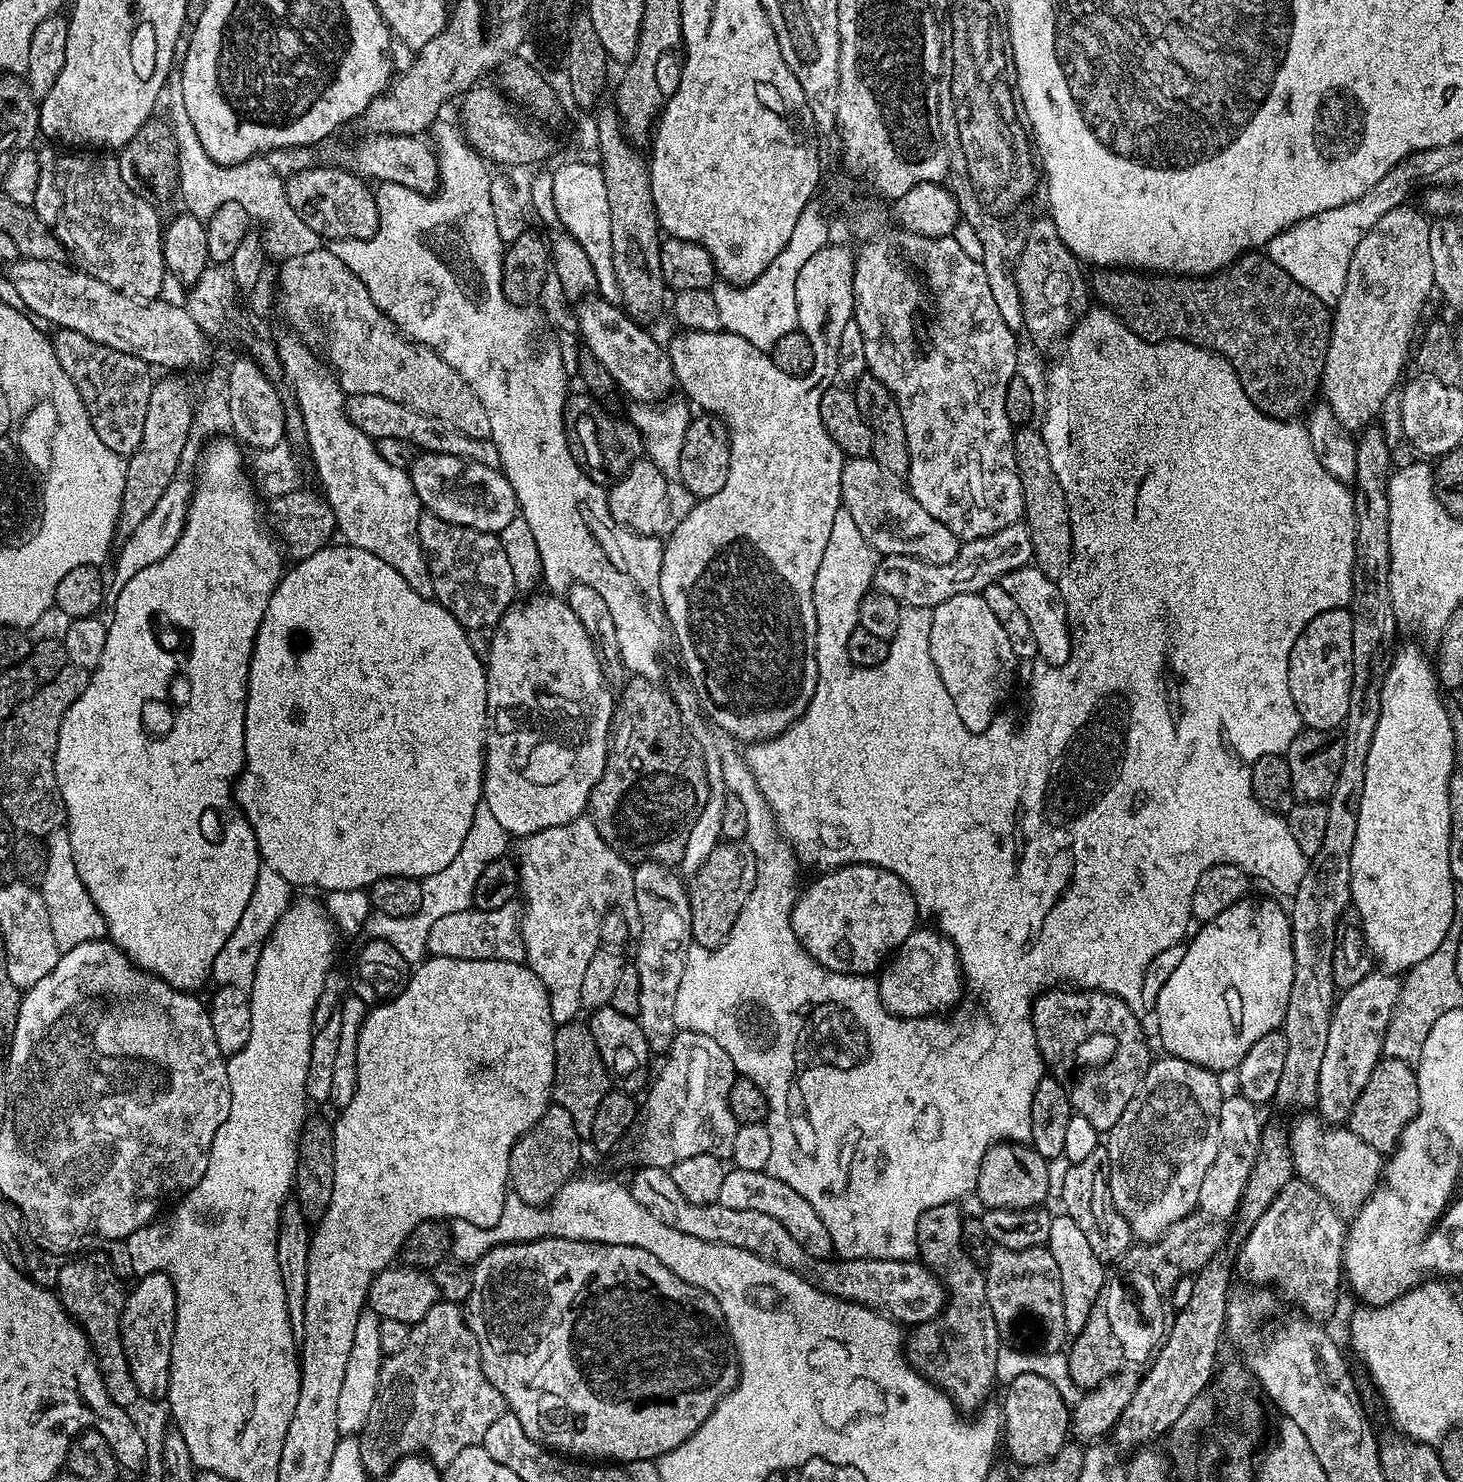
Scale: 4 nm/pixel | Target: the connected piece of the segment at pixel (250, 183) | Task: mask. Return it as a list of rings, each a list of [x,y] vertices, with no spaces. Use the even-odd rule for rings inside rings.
[[[186,106],[180,107],[180,137],[176,140],[176,153],[180,163],[180,178],[178,181],[178,196],[184,199],[183,207],[194,218],[207,222],[210,214],[218,210],[218,206],[226,202],[239,202],[246,210],[246,214],[252,216],[253,221],[264,224],[275,222],[280,209],[284,210],[286,200],[286,190],[284,189],[285,177],[276,173],[276,168],[271,164],[268,158],[253,158],[244,160],[240,164],[219,164],[202,150],[202,142],[198,142],[198,134],[194,131],[194,124],[190,122],[190,114],[186,114]]]

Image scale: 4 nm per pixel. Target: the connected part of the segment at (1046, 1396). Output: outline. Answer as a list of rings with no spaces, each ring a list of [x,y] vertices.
[[[1022,1374],[1004,1389],[1004,1420],[1002,1419],[1002,1444],[1017,1460],[1017,1465],[1044,1464],[1070,1436],[1070,1409],[1055,1384],[1038,1378],[1038,1374]]]

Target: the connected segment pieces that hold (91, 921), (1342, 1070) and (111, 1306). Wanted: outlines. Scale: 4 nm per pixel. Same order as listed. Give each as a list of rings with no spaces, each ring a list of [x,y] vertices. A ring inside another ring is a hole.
[[[67,827],[54,830],[46,837],[48,845],[48,861],[44,867],[44,879],[38,887],[46,902],[46,910],[50,913],[50,930],[54,930],[54,942],[58,942],[61,952],[74,946],[82,946],[82,942],[105,939],[108,927],[94,906],[94,898],[82,886],[82,878],[78,878],[78,866],[74,866],[74,850],[70,850],[70,834]]]
[[[1373,970],[1358,982],[1358,986],[1350,986],[1339,993],[1330,1018],[1330,1035],[1326,1037],[1322,1070],[1318,1074],[1318,1102],[1315,1107],[1320,1119],[1329,1125],[1340,1126],[1347,1121],[1354,1110],[1354,1102],[1384,1056],[1386,1026],[1390,1026],[1390,1014],[1398,1002],[1401,983],[1399,975]]]
[[[92,1252],[89,1256],[80,1256],[77,1260],[61,1263],[60,1273],[56,1279],[55,1291],[61,1304],[72,1319],[79,1324],[92,1347],[92,1353],[102,1374],[102,1382],[106,1386],[106,1394],[119,1408],[131,1409],[135,1400],[141,1399],[138,1386],[134,1386],[134,1374],[130,1374],[130,1366],[126,1362],[126,1350],[122,1350],[122,1334],[120,1333],[120,1315],[124,1309],[126,1287],[120,1281],[112,1264],[100,1252]]]

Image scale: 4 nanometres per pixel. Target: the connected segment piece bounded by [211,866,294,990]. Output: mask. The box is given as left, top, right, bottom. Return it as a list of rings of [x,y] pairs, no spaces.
[[[261,867],[258,870],[258,878],[254,878],[254,894],[250,894],[250,902],[246,902],[246,910],[242,914],[238,926],[234,926],[234,934],[218,950],[218,958],[214,958],[211,979],[221,988],[251,989],[254,982],[254,974],[258,970],[258,958],[262,954],[262,946],[270,938],[278,918],[288,908],[294,899],[294,888],[278,874],[278,870],[270,870]]]

